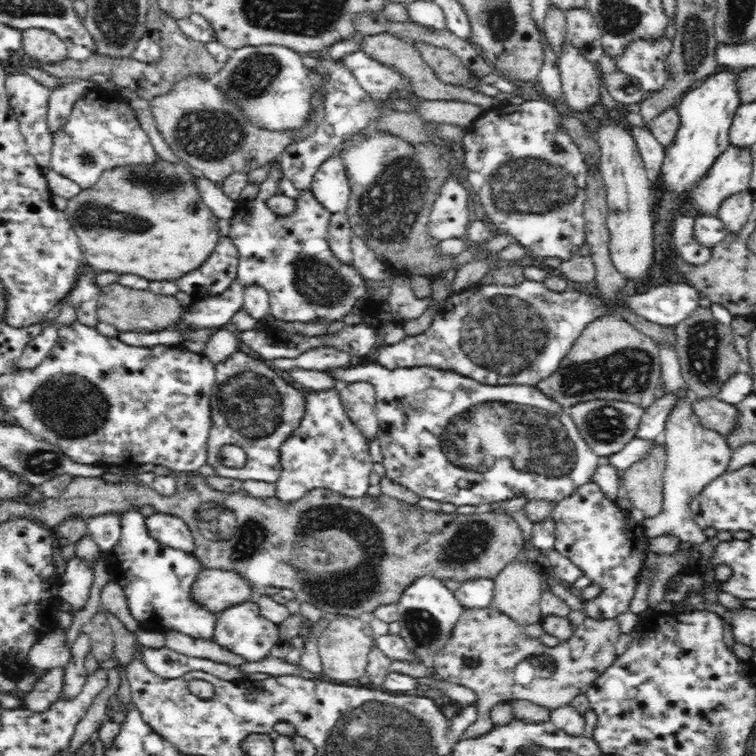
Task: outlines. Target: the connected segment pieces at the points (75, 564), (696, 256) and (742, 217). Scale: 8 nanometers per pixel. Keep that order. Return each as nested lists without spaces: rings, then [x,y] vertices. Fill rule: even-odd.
[[[75,557],[67,562],[66,570],[61,574],[61,585],[57,594],[72,606],[74,613],[86,606],[96,566],[97,564]]]
[[[680,215],[672,224],[672,239],[675,249],[692,266],[700,266],[710,260],[710,247],[703,248],[694,240],[694,217]]]
[[[750,191],[738,193],[721,202],[716,216],[724,223],[728,236],[736,236],[748,220],[753,209],[754,198]]]

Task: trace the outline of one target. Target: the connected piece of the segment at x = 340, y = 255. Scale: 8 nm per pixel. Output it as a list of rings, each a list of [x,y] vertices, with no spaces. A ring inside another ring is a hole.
[[[346,212],[331,213],[327,235],[328,244],[330,250],[334,253],[334,258],[342,264],[349,265],[352,263],[352,232]]]

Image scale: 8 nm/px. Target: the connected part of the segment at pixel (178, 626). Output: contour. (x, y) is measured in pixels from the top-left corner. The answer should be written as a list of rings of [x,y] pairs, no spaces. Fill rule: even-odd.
[[[134,508],[119,514],[120,519],[122,519],[122,534],[119,542],[108,552],[107,569],[111,580],[122,587],[131,617],[142,628],[150,628],[161,634],[176,632],[198,640],[213,641],[218,613],[206,610],[205,606],[197,602],[192,595],[193,582],[197,580],[198,573],[204,569],[200,560],[197,560],[193,554],[175,550],[158,543],[146,529],[146,518]]]

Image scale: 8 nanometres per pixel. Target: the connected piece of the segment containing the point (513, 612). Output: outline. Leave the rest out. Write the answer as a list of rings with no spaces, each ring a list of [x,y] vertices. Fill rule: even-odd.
[[[510,562],[494,580],[494,594],[492,606],[502,614],[512,618],[514,623],[522,627],[537,624],[541,619],[540,599],[545,589],[543,574],[532,569],[526,562]]]

